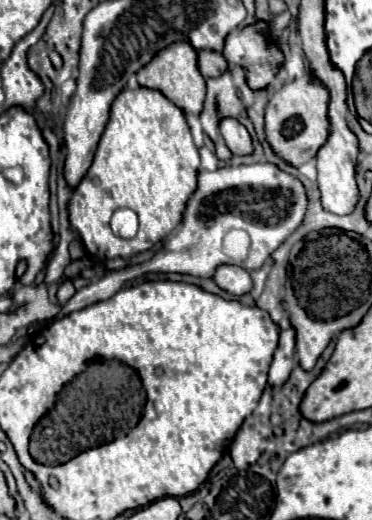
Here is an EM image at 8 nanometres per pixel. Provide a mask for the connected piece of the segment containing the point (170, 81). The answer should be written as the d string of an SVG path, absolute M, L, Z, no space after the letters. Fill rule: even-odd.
M178 42L178 44L164 48L162 52L158 52L158 56L154 56L154 60L150 64L146 64L144 68L138 70L136 78L138 78L140 86L154 88L154 90L162 92L184 114L196 114L198 116L202 112L202 104L204 104L204 96L206 96L206 84L204 84L204 78L196 66L196 52L188 42Z

